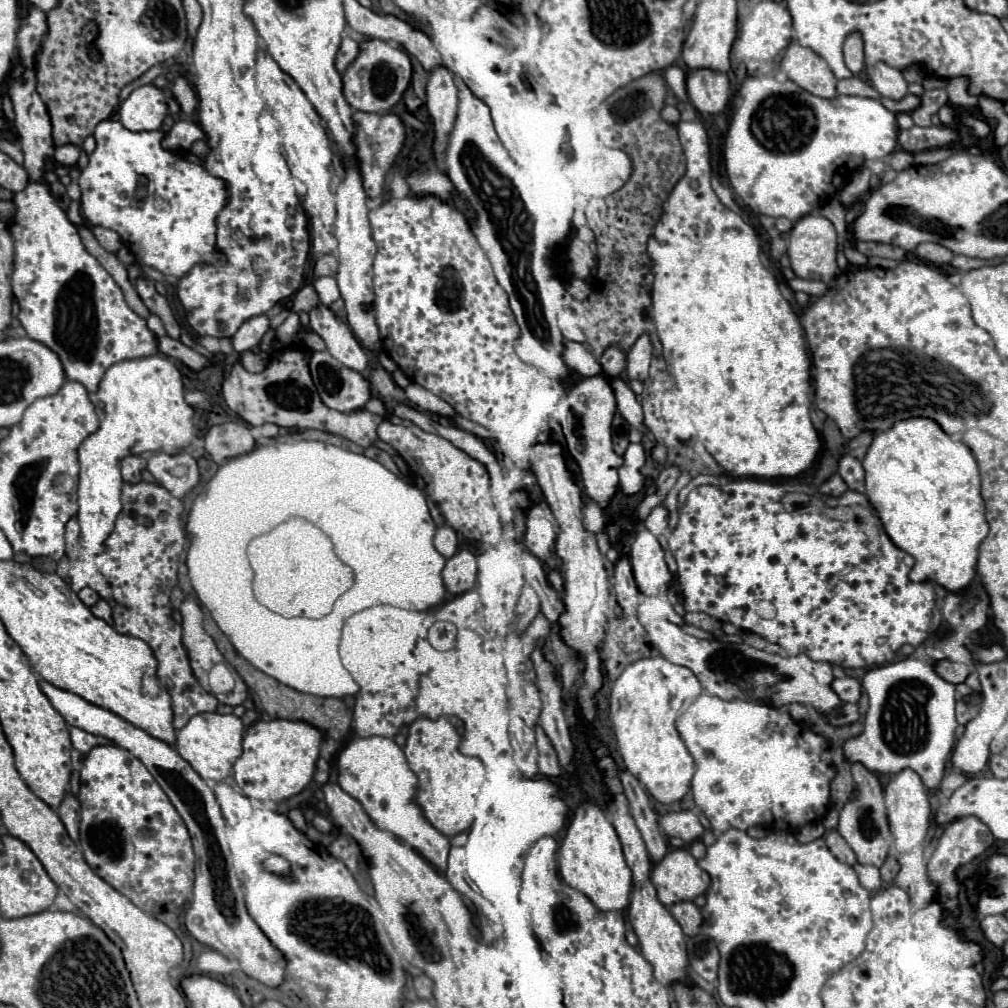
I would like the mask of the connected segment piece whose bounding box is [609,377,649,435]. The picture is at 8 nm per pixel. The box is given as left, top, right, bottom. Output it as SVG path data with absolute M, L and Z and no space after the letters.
M611 377L609 385L617 399L617 411L629 421L631 427L635 427L641 435L647 435L649 429L643 421L643 407L637 401L637 395L631 391L631 387L621 377Z

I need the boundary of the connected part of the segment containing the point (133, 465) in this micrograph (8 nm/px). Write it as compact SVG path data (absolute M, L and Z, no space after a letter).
M125 457L121 461L121 475L123 475L123 481L127 483L133 483L133 481L141 481L141 471L145 467L145 459L143 457Z

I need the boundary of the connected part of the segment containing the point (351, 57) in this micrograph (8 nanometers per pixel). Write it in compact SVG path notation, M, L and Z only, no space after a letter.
M345 37L341 41L341 47L339 47L339 53L337 53L337 61L335 61L337 71L343 73L355 61L357 53L359 53L359 41L351 39L351 37Z

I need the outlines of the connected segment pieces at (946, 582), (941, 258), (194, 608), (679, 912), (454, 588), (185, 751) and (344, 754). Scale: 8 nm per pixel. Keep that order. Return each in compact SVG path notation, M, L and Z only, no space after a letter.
M913 417L895 421L887 431L875 433L875 439L863 459L863 469L865 493L871 505L877 509L887 535L899 549L917 561L909 573L909 579L931 579L949 591L959 591L969 585L975 577L979 543L989 533L981 501L979 467L971 449L963 441L953 441L937 421L929 417Z
M921 243L917 247L917 255L925 261L935 263L935 265L947 265L953 259L953 253L949 249L945 249L943 245L937 245L937 243Z
M185 599L181 603L181 615L183 615L183 645L189 651L193 675L207 689L209 669L215 663L227 663L227 661L219 653L215 641L203 629L203 611L201 611L201 607L195 601Z
M685 901L685 903L675 903L671 905L671 915L675 917L675 921L681 925L683 933L693 937L699 931L701 925L701 911L693 901Z
M461 549L457 555L447 559L443 569L443 583L453 597L471 591L477 583L477 559L467 549Z
M201 713L189 719L189 723L177 731L177 753L185 757L185 761L205 779L217 781L217 775L227 775L233 769L233 763L241 757L241 739L243 739L243 723L235 715L217 715L217 713Z
M355 737L347 743L341 751L339 759L339 785L345 793L355 797L373 823L379 829L395 833L403 843L417 849L421 857L425 857L431 865L439 871L447 869L447 857L451 849L449 837L439 833L415 805L415 791L417 791L417 777L409 769L403 749L387 737Z

